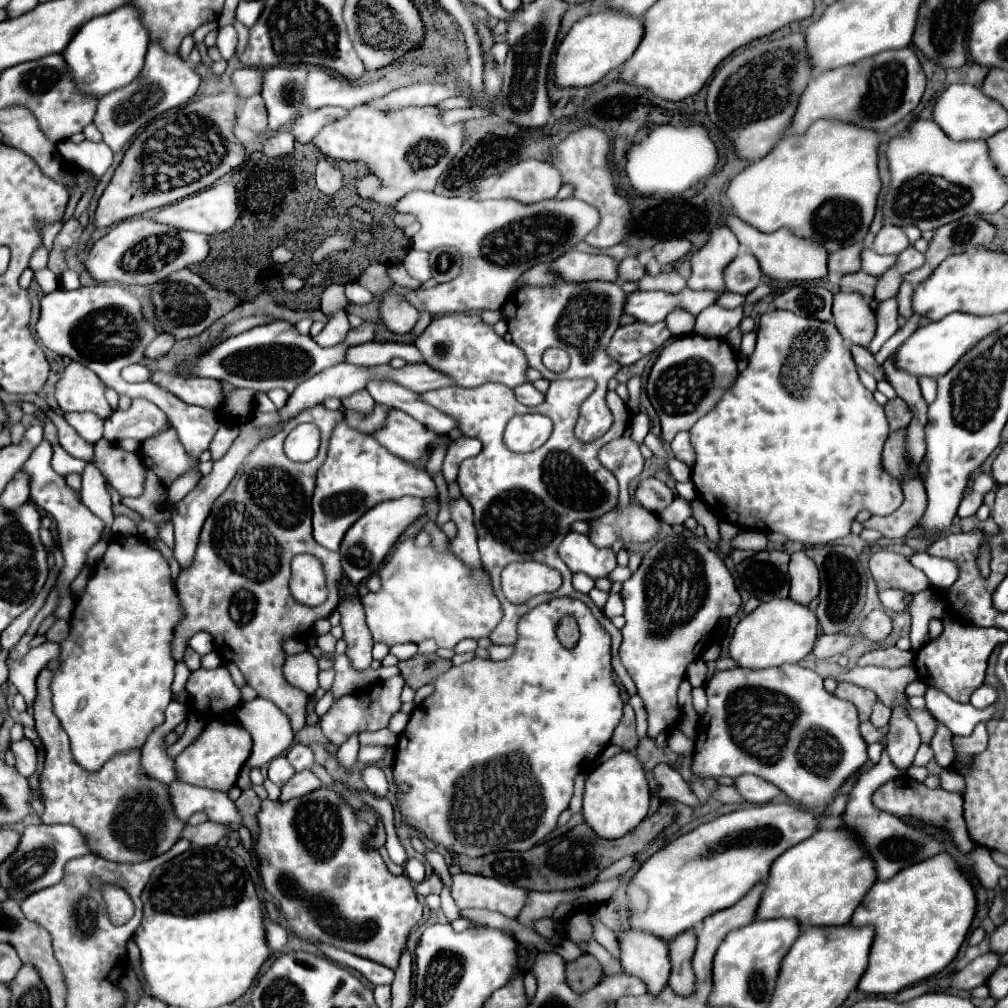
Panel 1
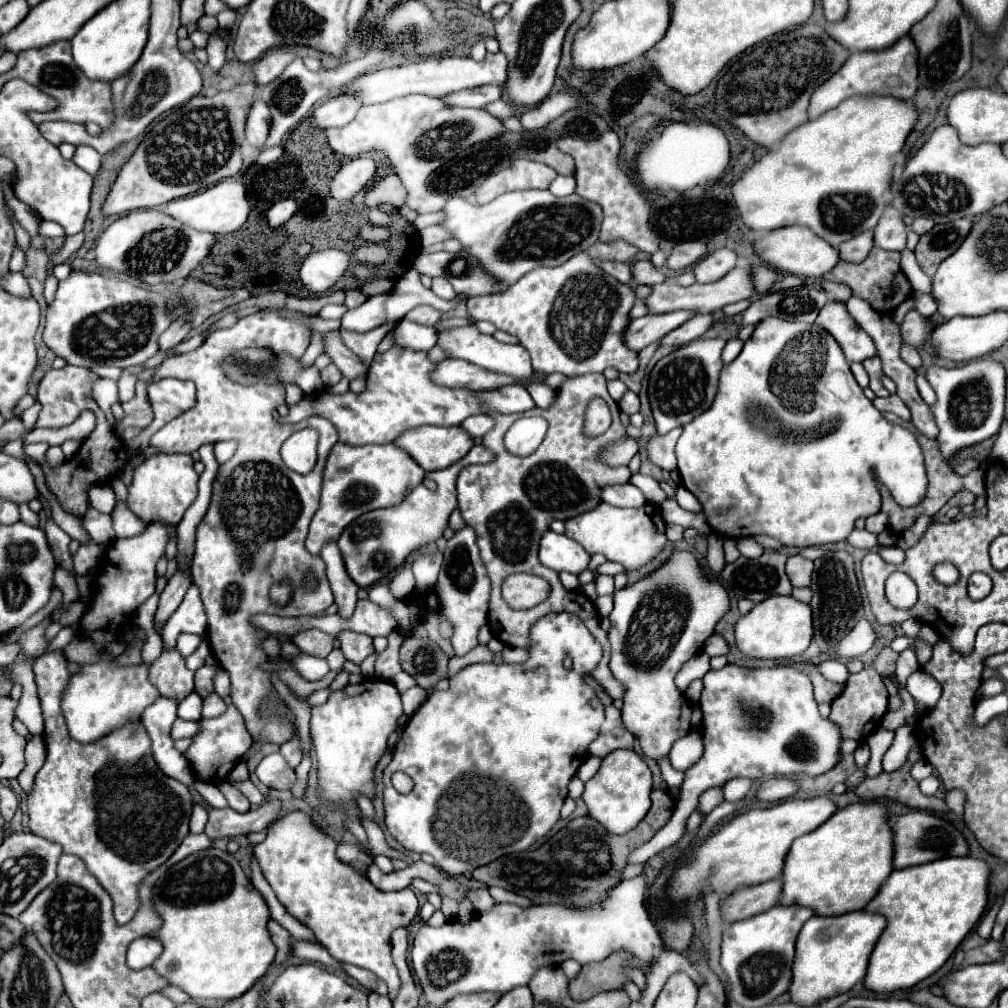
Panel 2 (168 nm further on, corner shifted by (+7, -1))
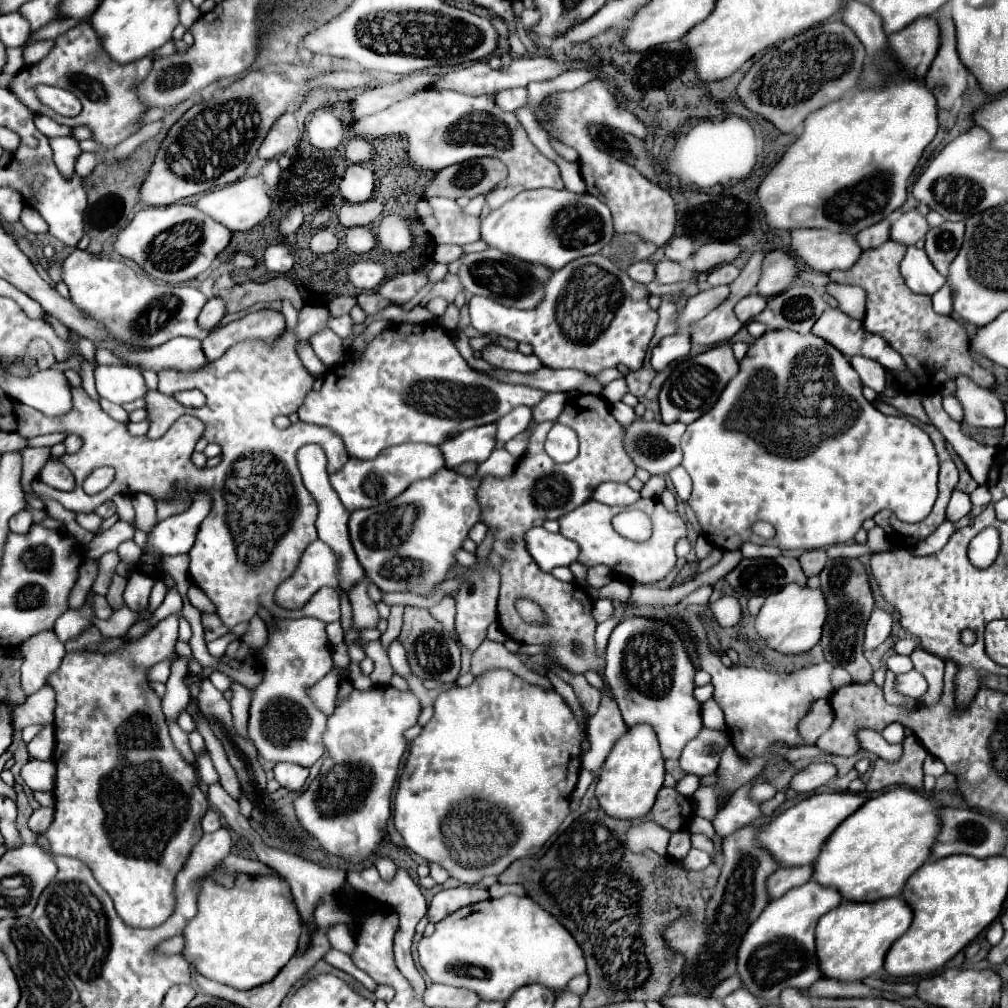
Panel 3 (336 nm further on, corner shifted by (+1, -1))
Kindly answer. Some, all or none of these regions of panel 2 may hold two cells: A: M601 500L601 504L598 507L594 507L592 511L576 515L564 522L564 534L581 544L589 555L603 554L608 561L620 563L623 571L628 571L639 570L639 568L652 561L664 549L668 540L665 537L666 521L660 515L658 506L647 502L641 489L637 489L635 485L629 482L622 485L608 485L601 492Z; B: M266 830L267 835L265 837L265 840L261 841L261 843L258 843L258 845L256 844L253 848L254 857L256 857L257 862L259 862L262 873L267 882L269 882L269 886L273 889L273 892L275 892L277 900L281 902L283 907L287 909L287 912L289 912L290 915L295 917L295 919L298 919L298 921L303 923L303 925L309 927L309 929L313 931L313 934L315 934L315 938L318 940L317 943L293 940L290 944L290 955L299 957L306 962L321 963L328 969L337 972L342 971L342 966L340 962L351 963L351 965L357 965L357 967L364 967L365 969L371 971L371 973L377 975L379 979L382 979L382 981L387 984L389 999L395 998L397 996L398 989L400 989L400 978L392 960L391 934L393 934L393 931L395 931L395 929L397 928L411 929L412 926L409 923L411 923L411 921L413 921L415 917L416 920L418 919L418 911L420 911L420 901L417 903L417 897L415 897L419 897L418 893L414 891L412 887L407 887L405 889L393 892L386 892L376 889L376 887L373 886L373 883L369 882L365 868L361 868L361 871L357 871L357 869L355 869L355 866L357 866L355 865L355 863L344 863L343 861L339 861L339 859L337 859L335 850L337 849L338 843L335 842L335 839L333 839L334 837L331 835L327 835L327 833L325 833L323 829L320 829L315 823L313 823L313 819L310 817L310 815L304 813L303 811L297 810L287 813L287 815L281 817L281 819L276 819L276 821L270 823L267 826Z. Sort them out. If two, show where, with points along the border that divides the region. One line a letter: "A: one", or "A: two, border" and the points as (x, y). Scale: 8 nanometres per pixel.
A: two, border (602, 502), (608, 502), (619, 507), (638, 507), (648, 502)
B: two, border (318, 941), (328, 951), (339, 962)

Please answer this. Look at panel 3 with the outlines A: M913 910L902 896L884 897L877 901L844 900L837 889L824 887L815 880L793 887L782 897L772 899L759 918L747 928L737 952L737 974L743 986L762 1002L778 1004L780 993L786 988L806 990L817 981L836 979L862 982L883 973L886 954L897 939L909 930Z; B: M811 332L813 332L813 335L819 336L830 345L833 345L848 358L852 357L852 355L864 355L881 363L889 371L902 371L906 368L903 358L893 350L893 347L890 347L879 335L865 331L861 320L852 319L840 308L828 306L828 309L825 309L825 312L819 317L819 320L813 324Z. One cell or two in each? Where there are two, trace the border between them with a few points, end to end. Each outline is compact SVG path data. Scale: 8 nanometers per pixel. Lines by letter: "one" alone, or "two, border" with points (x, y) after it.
A: two, border (843, 900), (829, 910), (815, 925), (815, 948), (819, 968), (824, 977)
B: one

